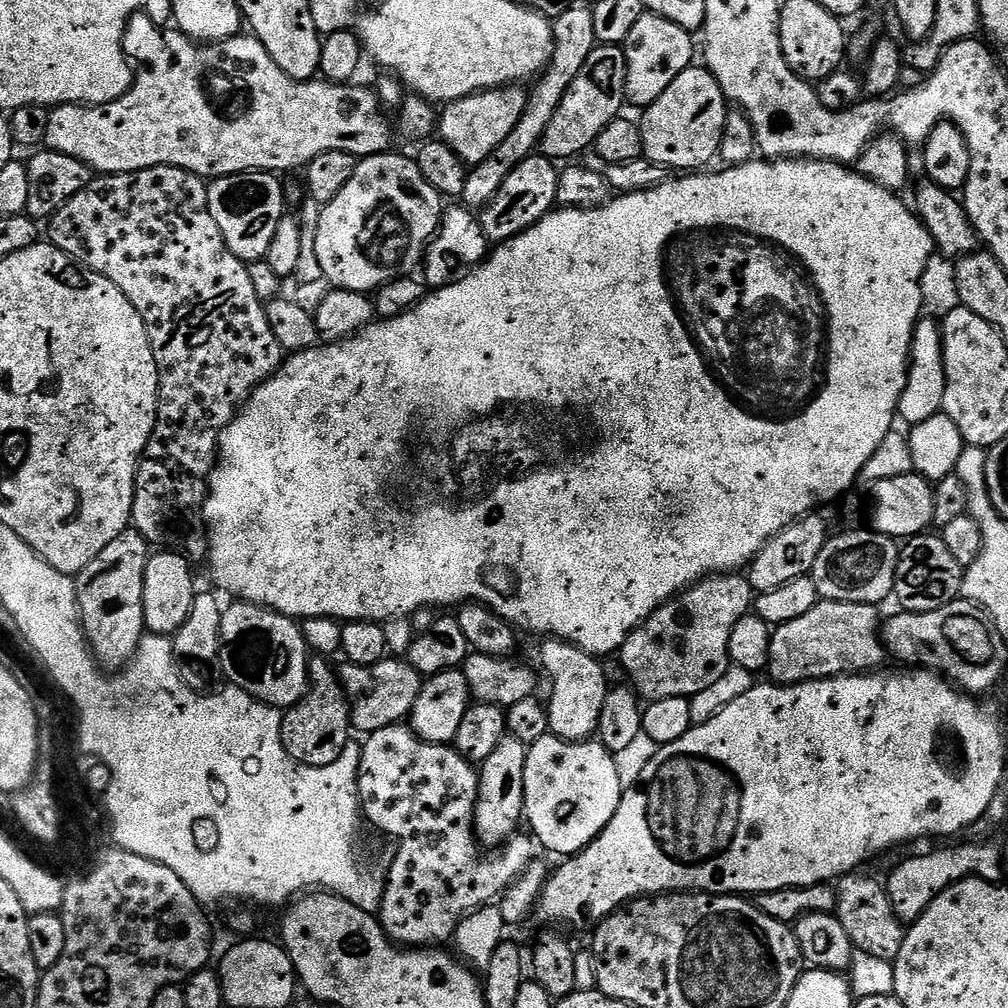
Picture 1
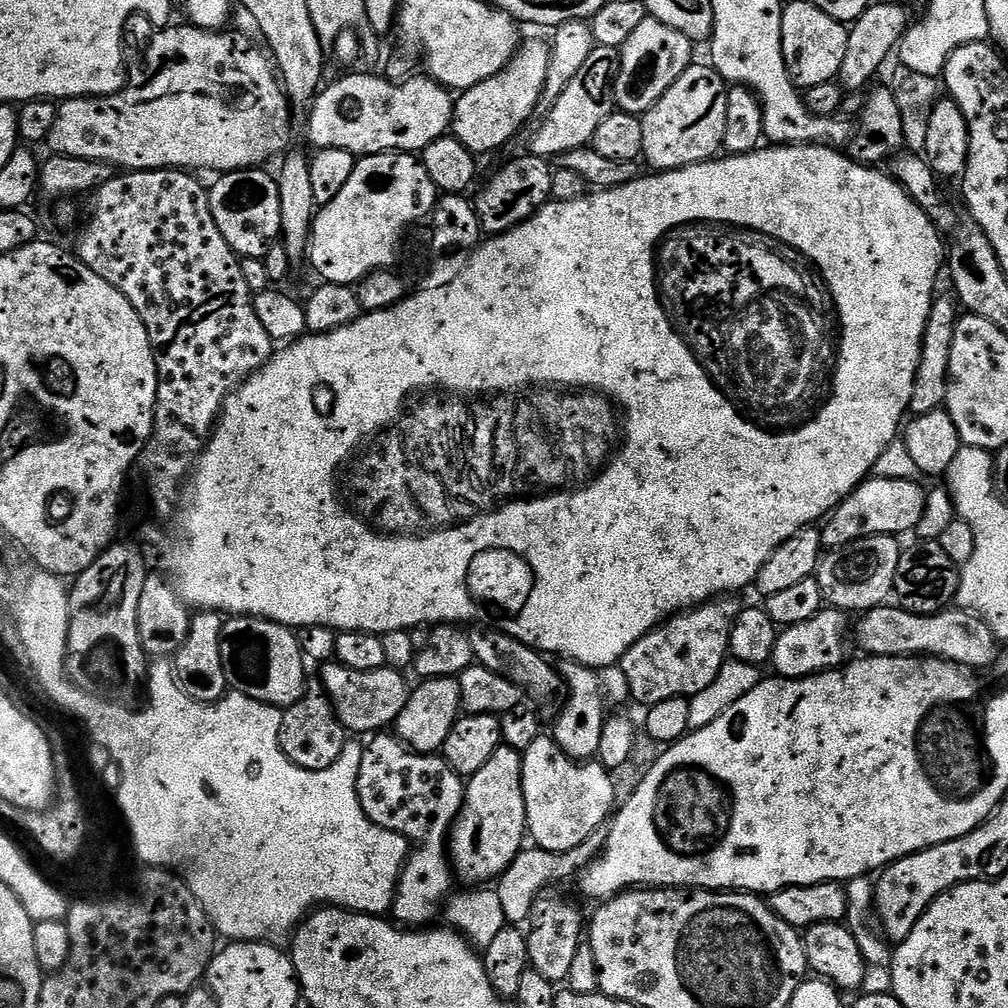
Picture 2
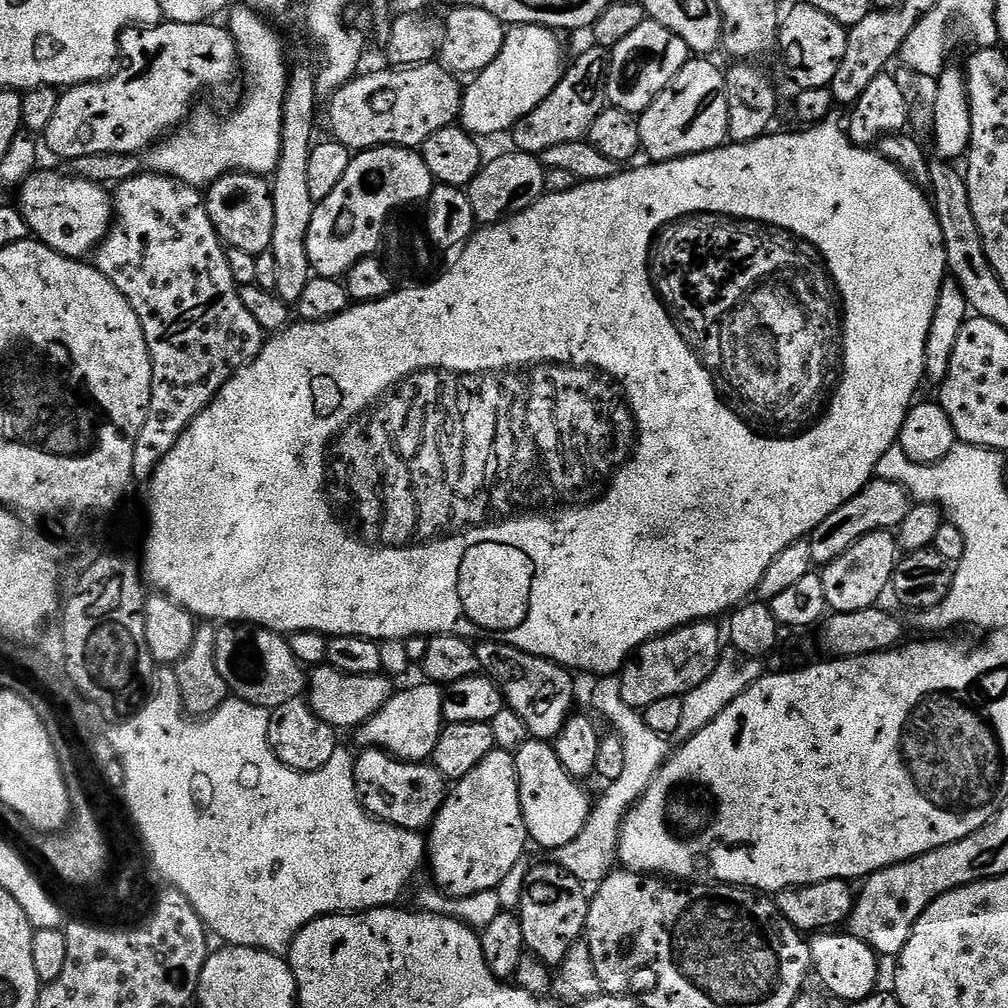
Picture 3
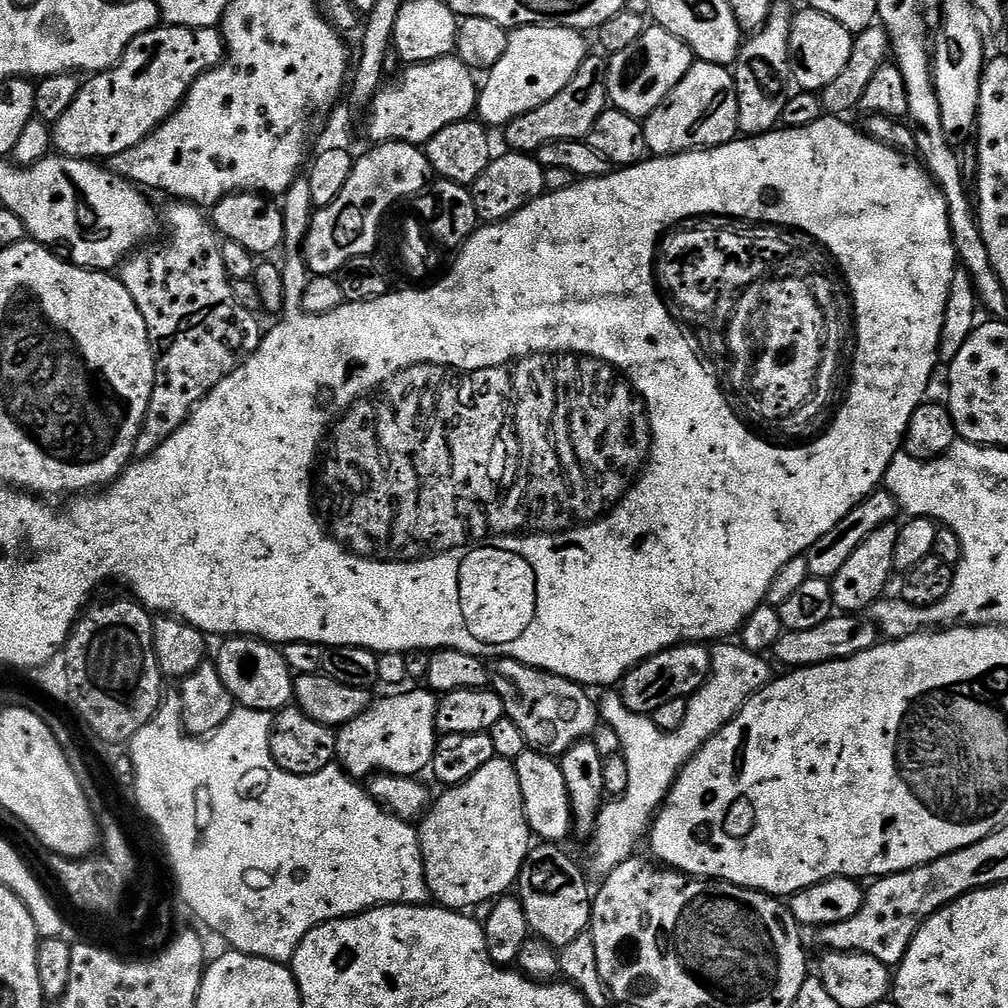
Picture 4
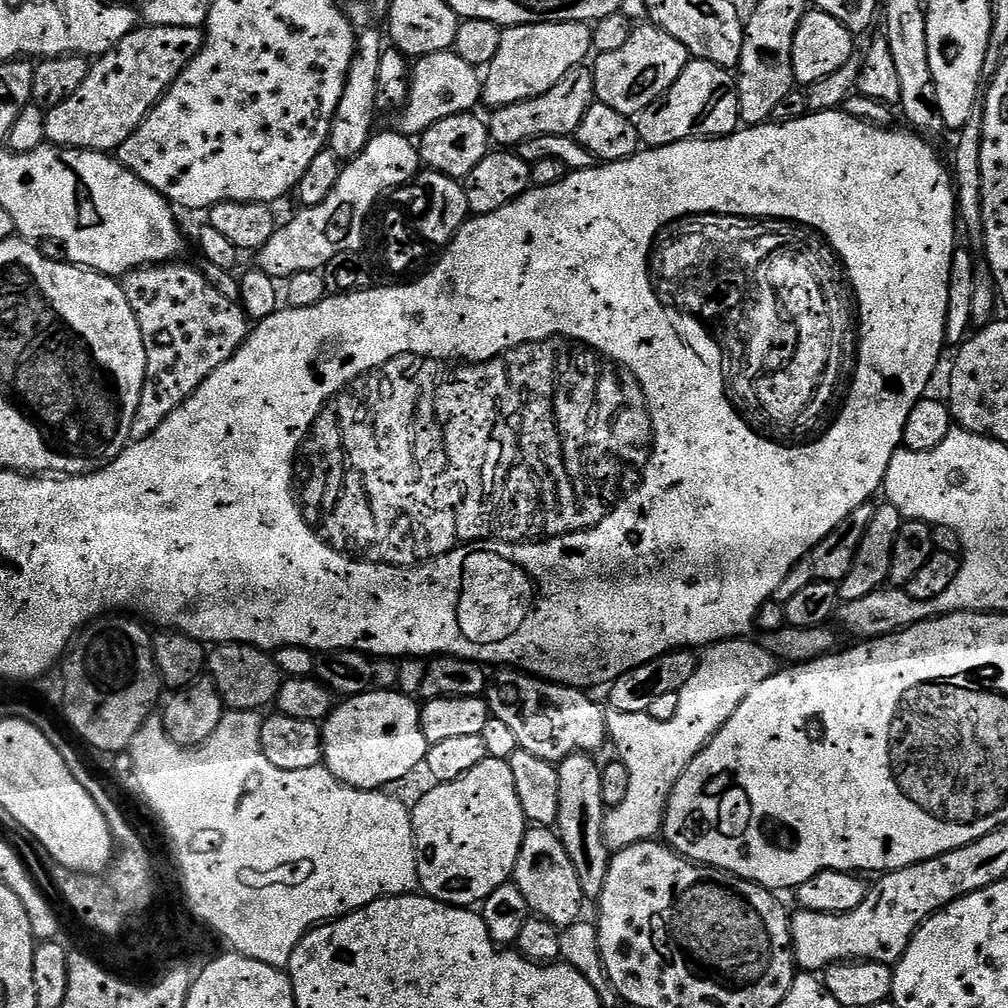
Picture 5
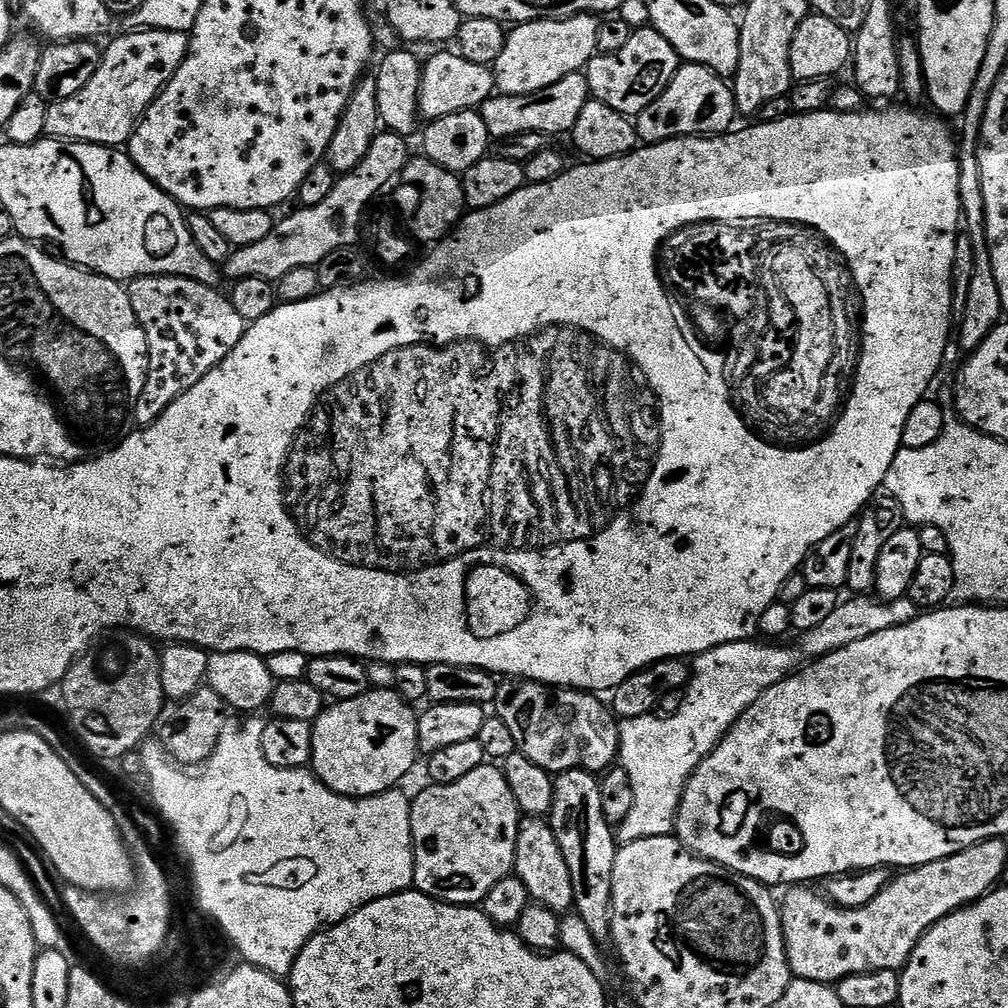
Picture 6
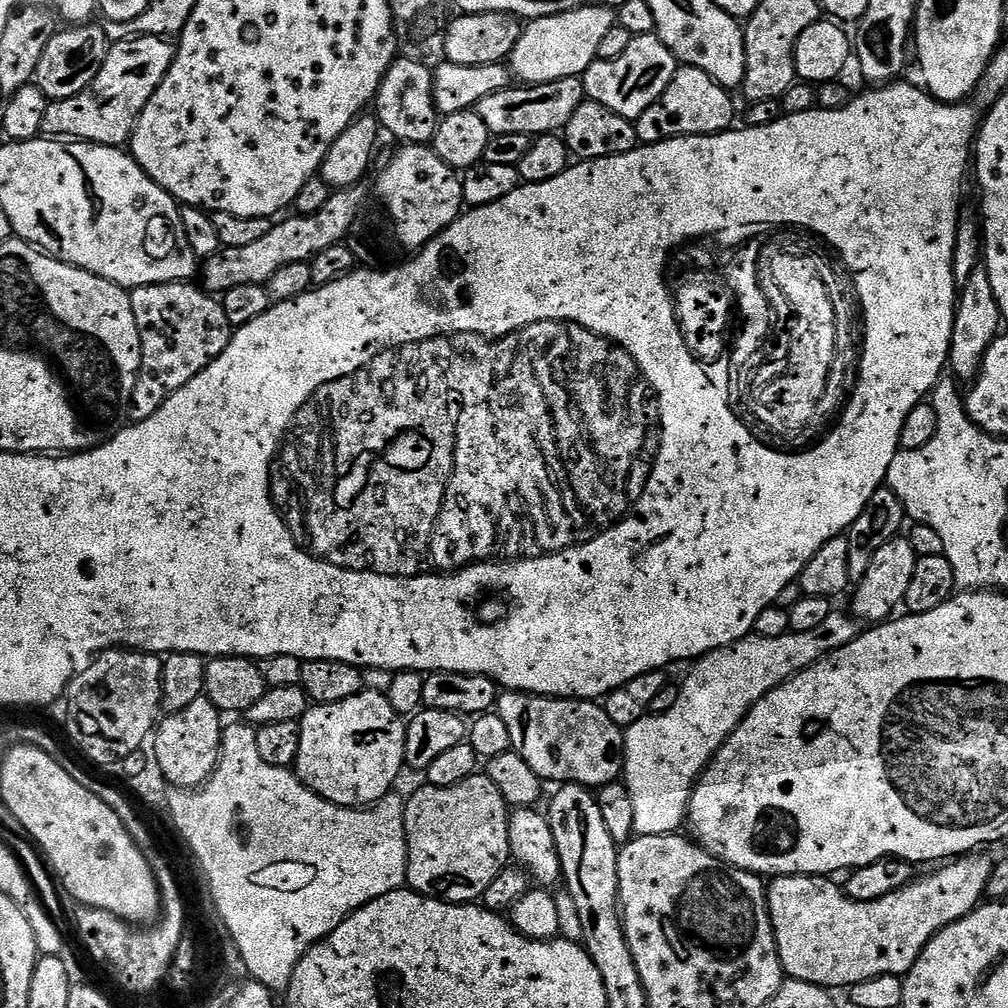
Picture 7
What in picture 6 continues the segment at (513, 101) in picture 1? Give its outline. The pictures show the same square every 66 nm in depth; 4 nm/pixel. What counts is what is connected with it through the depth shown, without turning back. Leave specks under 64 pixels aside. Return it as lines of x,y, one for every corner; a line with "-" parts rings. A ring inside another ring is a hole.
595,15
571,16
565,20
535,20
529,24
517,24
504,37
502,54
498,54
494,65
496,92
506,96
534,94
538,90
546,90
546,86
554,86
566,74
574,74
587,69
593,56
597,55
596,43
600,20

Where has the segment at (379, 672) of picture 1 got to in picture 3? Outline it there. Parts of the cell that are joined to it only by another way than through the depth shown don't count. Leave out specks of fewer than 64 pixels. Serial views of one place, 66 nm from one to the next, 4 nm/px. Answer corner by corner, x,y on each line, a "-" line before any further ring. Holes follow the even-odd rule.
326,663
307,673
306,699
314,714
318,714
318,718
322,718
322,722
326,722
331,728
356,730
370,718
374,718
374,714
378,714
378,710
382,710
386,702
390,702
394,691
392,684
393,681
383,674
346,674

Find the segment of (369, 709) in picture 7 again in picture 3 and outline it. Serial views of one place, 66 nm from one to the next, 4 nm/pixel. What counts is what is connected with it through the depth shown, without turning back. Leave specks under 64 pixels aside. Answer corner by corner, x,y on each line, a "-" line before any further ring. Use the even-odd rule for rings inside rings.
419,682
413,688
393,691
390,702
374,714
365,724
360,725
361,745
369,748
383,748
399,760
424,762
429,759
440,737
440,730
446,721
442,714
444,688
431,682

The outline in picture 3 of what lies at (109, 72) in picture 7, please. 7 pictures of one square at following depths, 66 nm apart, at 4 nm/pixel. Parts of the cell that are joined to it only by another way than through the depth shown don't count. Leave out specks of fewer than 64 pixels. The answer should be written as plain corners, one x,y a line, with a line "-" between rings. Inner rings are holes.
161,22
155,26
133,26
120,33
120,54
122,63
116,71
106,80
97,80
95,84
78,84
61,95
58,102
58,110
54,110
54,118
50,118
50,126
43,132
42,140
48,143
48,148
56,156
65,156
68,162
82,158
86,154
140,154
157,143
165,134
171,133
187,121
193,111
192,103
196,95
203,88
224,88
238,80
238,73
241,71
240,51
236,49
236,43
231,31
227,27
219,28
216,22
207,22
194,25
180,25
169,22

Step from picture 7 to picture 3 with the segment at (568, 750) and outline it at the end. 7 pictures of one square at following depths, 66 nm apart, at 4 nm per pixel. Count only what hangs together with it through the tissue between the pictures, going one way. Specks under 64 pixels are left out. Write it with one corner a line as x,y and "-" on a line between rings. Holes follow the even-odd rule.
480,642
476,644
476,653
481,669
500,688
507,707
512,708
522,722
526,722
529,737
545,742
555,741
574,712
572,703
576,700
576,688
572,685
573,673
553,660
526,654
509,644

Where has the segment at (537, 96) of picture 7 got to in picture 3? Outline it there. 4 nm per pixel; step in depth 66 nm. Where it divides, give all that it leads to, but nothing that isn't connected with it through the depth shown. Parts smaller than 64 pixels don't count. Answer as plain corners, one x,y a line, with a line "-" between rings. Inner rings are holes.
592,46
576,61
567,65
558,86
526,118
516,123
510,133
515,147
521,152
539,154
550,150
550,146
562,146
562,142
574,142
587,137
590,126
598,114
608,104
608,62
610,52
607,48

